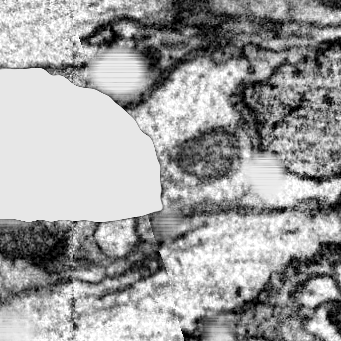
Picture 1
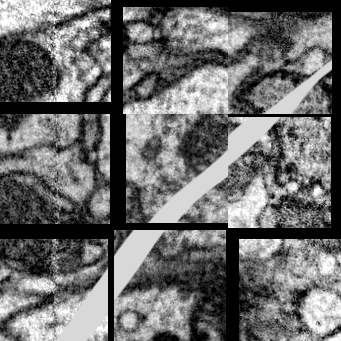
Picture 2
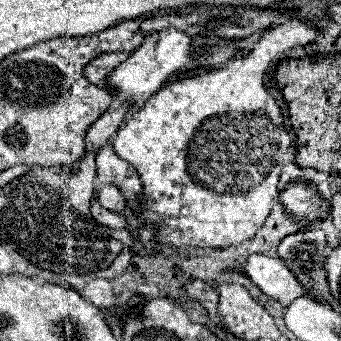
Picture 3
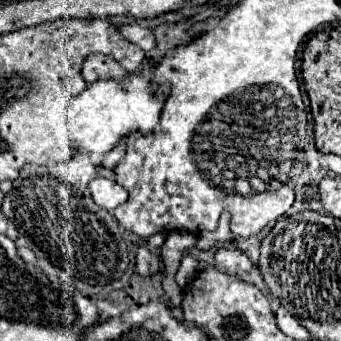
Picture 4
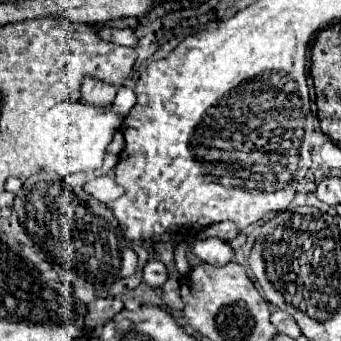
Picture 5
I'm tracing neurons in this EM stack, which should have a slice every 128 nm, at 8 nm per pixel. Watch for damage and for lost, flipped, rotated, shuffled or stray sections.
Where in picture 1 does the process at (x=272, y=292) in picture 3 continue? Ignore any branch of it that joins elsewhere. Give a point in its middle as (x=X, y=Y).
(x=319, y=289)

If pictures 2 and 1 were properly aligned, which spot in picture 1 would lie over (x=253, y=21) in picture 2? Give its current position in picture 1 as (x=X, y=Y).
(x=262, y=2)

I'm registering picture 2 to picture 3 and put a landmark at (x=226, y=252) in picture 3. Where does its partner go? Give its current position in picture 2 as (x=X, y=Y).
(x=243, y=268)

